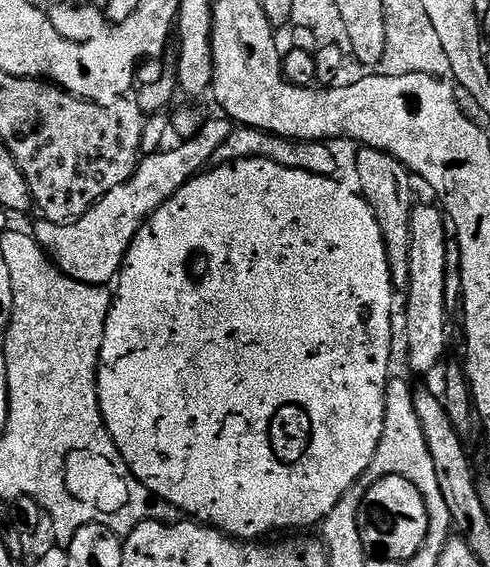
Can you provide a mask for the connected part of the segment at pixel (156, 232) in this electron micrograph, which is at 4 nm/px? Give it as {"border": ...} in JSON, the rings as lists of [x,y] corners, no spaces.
{"border":[[[242,158],[238,162],[218,164],[213,168],[215,170],[207,169],[186,182],[184,188],[178,190],[174,197],[170,198],[149,219],[131,246],[126,264],[116,279],[118,294],[116,290],[116,299],[111,307],[111,318],[107,322],[106,339],[102,345],[99,394],[102,397],[102,411],[106,417],[106,429],[118,445],[118,451],[126,457],[130,469],[146,485],[151,495],[158,497],[159,494],[163,498],[161,501],[173,506],[175,511],[182,513],[183,510],[186,513],[183,515],[203,524],[209,524],[215,530],[229,534],[235,540],[262,540],[267,536],[277,535],[274,534],[277,530],[302,532],[305,531],[302,530],[305,526],[314,526],[322,521],[325,523],[327,521],[325,518],[337,511],[346,493],[355,489],[357,482],[354,481],[358,477],[361,479],[366,469],[372,464],[388,421],[386,390],[392,377],[392,371],[390,371],[390,313],[394,310],[396,282],[390,272],[390,257],[386,254],[386,237],[382,234],[378,217],[357,189],[349,190],[348,187],[341,186],[337,177],[325,178],[319,174],[309,174],[307,170],[293,170],[267,158]]]}

